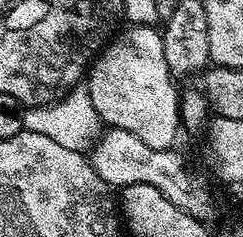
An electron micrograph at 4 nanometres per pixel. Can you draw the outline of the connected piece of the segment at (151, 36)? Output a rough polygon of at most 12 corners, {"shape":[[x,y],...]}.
{"shape":[[117,32],[86,74],[105,126],[149,147],[182,133],[164,38]]}

